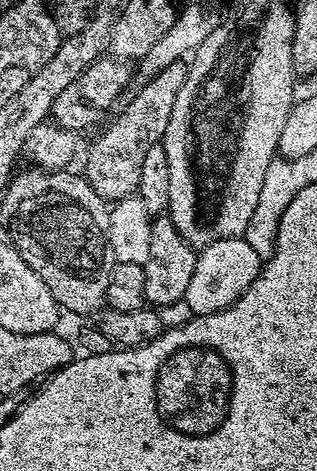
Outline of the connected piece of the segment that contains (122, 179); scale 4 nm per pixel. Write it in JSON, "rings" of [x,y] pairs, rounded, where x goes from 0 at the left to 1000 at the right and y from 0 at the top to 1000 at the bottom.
{"rings":[[[577,132],[521,140],[521,149],[435,189],[442,195],[391,225],[388,240],[290,301],[274,323],[268,372],[322,425],[360,429],[435,401],[457,327],[511,299],[521,268],[533,268],[533,242],[546,242],[546,217],[558,217],[558,191],[571,191],[590,149],[593,138]]]}

